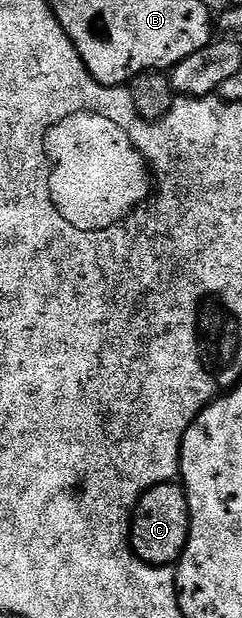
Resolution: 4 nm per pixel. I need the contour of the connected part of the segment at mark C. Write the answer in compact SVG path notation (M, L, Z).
M178 482L162 483L156 487L150 487L142 497L139 504L131 516L131 550L141 561L152 563L155 567L166 567L178 564L183 555L183 550L189 537L189 505L187 504L187 494L183 492L182 486Z

